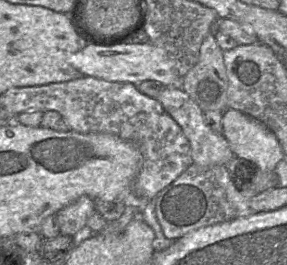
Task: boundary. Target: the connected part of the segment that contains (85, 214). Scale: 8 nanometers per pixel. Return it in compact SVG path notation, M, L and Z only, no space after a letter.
M87 195L57 212L60 234L74 236L87 225L89 217L96 211L94 200Z

